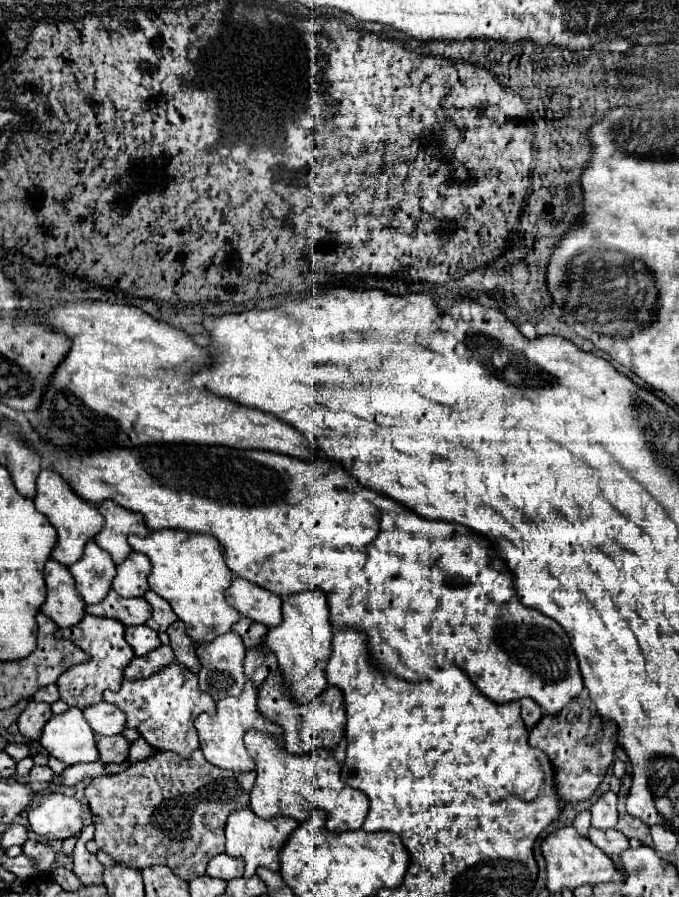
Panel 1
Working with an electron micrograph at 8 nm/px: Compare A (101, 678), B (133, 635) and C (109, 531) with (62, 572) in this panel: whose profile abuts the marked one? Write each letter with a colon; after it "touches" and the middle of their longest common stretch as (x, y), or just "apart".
A: touches (74, 625)
B: apart
C: apart

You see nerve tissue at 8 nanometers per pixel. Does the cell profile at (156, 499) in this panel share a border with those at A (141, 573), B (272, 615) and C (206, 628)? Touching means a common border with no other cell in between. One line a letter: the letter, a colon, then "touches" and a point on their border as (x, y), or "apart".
A: apart
B: touches (259, 585)
C: touches (201, 533)

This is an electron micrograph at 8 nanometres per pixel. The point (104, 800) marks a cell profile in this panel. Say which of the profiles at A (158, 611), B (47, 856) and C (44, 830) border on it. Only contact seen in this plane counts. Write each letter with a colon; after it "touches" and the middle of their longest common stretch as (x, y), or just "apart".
A: apart
B: apart
C: touches (95, 815)

